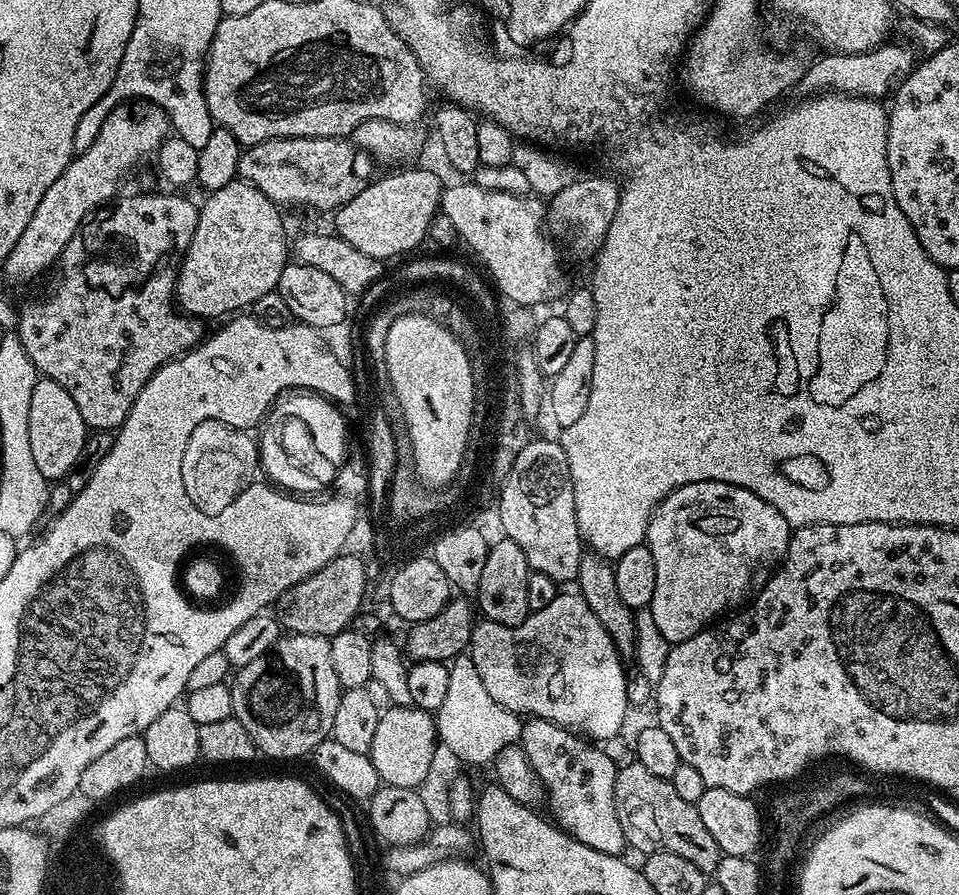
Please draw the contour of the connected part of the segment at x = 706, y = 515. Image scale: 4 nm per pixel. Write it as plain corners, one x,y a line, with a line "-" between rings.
690,482
671,492
652,512
646,537
650,554
654,554
656,575
650,611
662,638
666,638
669,646
686,642
686,638
694,638
694,634
709,627
729,610
743,605
764,587
784,559
792,534
793,529
786,518
782,518
770,502
742,486
730,486
726,482

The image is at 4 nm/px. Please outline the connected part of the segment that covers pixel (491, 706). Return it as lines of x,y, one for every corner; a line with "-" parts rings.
461,654
450,662
449,690
445,701
435,713
437,739
460,761
468,764
486,764
495,761
496,756
510,744
519,741
523,723
521,717
500,706
484,693
473,660
468,654

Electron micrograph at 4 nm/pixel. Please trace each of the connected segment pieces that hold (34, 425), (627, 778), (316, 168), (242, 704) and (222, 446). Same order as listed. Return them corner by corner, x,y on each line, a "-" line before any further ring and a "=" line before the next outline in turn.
37,379
34,394
30,394
30,450
38,470
49,482
63,481
79,462
89,431
82,414
78,414
78,406
74,406
74,398
58,382
=
635,762
621,767
614,782
614,806
618,810
618,822
622,825
624,843
629,849
637,848
640,854
662,846
663,851
673,852
694,862
705,874
715,873
722,855
718,842
714,842
710,830
702,823
696,805
679,796
671,780
654,778
646,766
=
291,136
247,145
241,151
237,170
239,179
262,190
262,194
266,194
266,198
270,198
270,202
274,202
278,206
297,204
300,208
317,208
320,212
329,211
328,213
331,213
344,205
350,198
354,198
373,179
374,161
372,157
367,154
360,154
360,157
356,157
356,155
358,155
358,149
355,143
348,138
=
297,632
281,635
278,643
262,654
262,658
254,658
254,662
239,669
235,676
230,684
234,694
232,715
238,722
242,722
242,726
246,726
246,734
250,734
261,757
269,756
272,760
307,757
322,741
331,737
334,713
338,711
338,698
342,689
330,659
329,637
=
203,416
201,420
195,420
196,424
192,428
188,428
187,439
182,446
182,463
180,464
180,481
185,484
188,490
188,497
192,503
192,507
196,508
199,515
206,517
214,517
215,515
224,515
229,513
228,507
231,504
236,504
236,501
241,500
242,495
247,491
252,492
254,486
260,486
264,480
274,480
273,474
270,474
268,465
264,466
264,439
266,428
258,428
258,430
244,430
242,424
228,424
228,420
219,420
220,416

